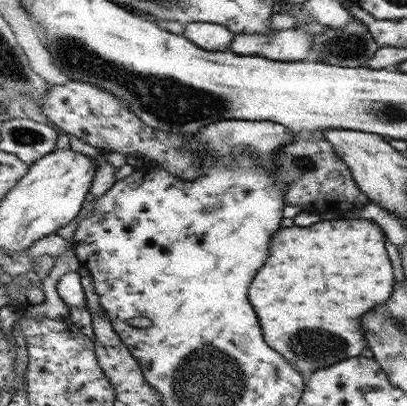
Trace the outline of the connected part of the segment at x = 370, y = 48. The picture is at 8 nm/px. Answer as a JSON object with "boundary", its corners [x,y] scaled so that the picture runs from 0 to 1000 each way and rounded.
{"boundary":[[[889,52],[850,57],[840,69],[801,67],[796,79],[764,84],[767,118],[759,148],[806,155],[816,163],[894,165],[931,123],[931,106],[912,86],[912,76]]]}

